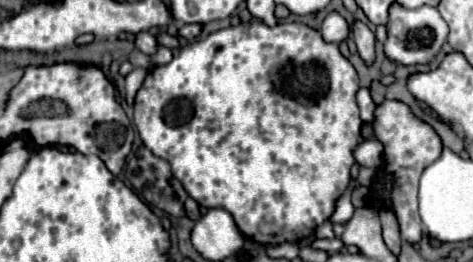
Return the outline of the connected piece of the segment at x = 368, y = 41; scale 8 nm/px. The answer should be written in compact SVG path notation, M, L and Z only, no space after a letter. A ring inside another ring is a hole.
M354 20L352 34L354 34L354 42L356 42L356 46L358 46L360 56L362 56L368 64L372 64L372 62L374 62L374 42L376 42L372 30L370 30L364 22Z

